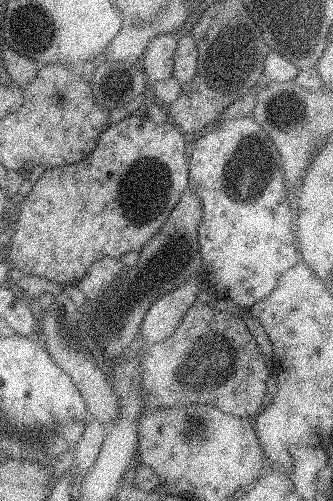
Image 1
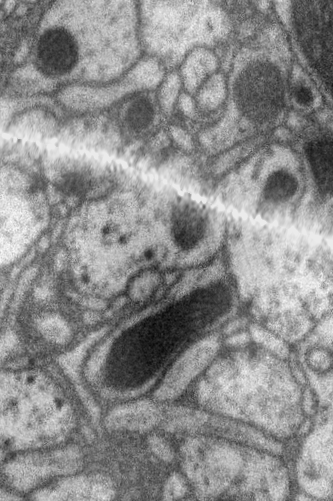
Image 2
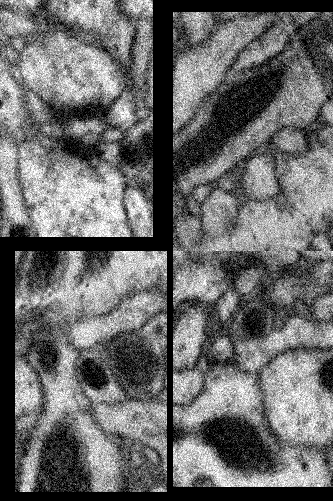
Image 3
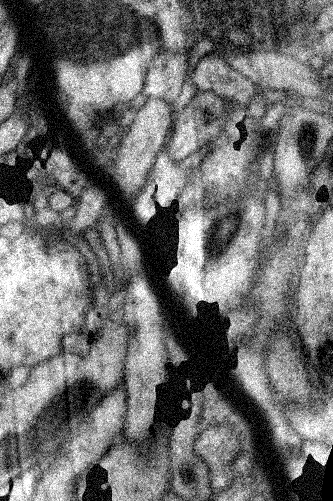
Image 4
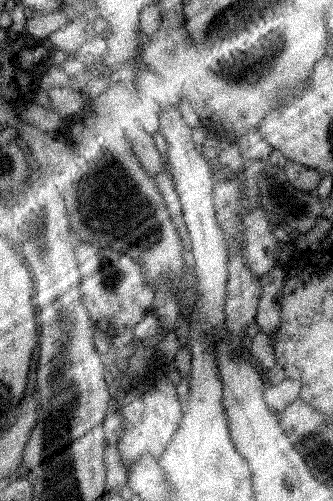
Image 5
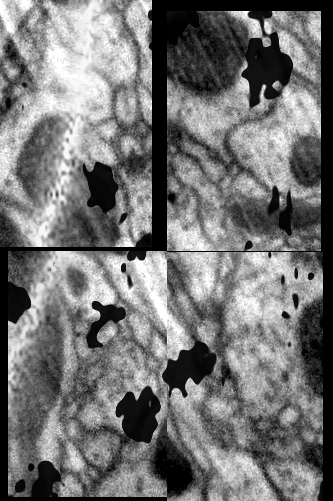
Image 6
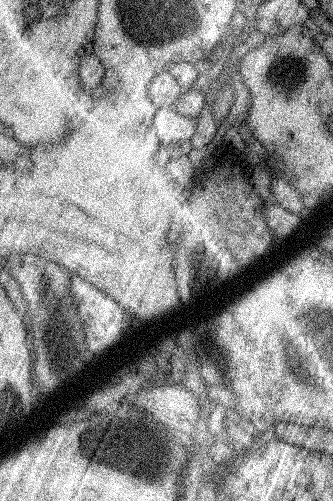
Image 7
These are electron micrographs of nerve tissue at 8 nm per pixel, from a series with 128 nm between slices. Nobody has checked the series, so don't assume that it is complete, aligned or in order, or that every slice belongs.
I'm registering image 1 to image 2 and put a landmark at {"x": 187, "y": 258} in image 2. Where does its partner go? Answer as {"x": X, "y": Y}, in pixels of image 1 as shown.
{"x": 142, "y": 231}

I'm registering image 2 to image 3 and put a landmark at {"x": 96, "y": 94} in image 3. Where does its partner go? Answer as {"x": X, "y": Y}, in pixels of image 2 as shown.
{"x": 237, "y": 372}

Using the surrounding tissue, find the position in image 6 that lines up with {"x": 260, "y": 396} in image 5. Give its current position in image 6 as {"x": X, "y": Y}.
{"x": 211, "y": 398}

